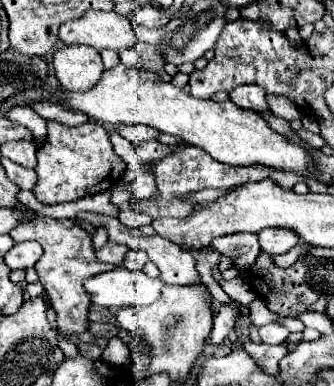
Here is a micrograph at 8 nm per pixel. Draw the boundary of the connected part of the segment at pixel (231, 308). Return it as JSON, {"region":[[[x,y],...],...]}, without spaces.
{"region":[[[232,300],[228,304],[220,304],[220,310],[214,316],[214,326],[212,326],[210,340],[214,344],[222,344],[226,340],[226,336],[234,330],[238,316],[240,316],[240,302]]]}

